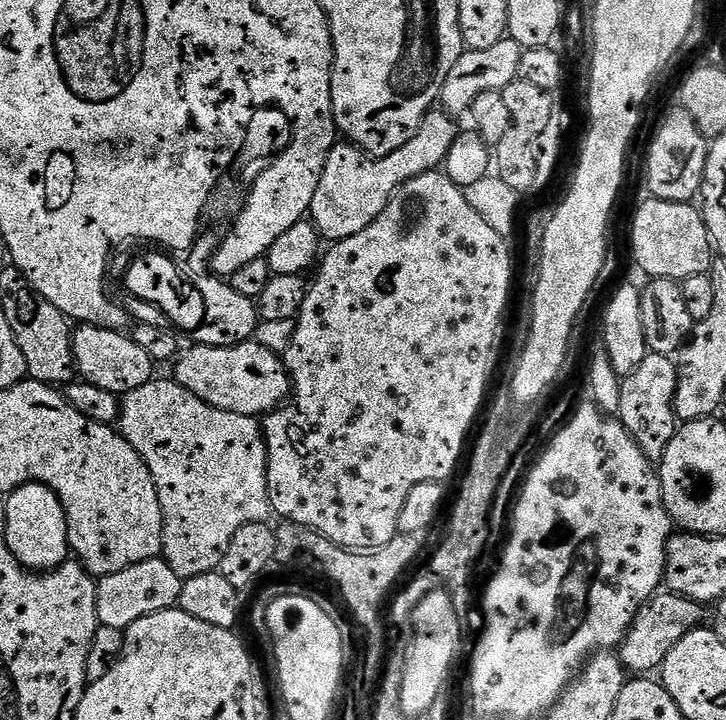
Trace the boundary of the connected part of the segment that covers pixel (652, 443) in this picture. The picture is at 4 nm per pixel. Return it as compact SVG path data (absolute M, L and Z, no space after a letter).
M649 354L634 374L620 382L620 410L618 419L632 435L634 442L646 454L646 458L658 462L666 454L666 446L674 438L678 427L674 410L674 394L678 386L677 361L671 355Z

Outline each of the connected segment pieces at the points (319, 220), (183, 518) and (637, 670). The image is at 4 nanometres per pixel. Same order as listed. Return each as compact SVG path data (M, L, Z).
M433 110L418 126L414 138L406 142L394 154L369 159L351 142L338 142L326 158L326 170L322 170L322 182L314 190L314 202L310 209L312 225L325 241L335 242L362 234L388 204L397 188L427 172L435 172L443 165L458 135L457 121L443 110Z
M153 378L146 386L127 392L119 401L118 431L128 439L130 446L134 446L134 450L138 450L154 478L164 519L162 559L180 580L217 571L226 554L226 546L230 546L230 538L234 538L242 526L263 524L269 519L268 447L257 417L218 410L190 394L190 390L176 383L175 379Z
M661 590L651 596L638 610L630 630L618 646L618 655L625 669L632 674L655 673L663 665L666 654L670 654L686 634L705 623L704 612L697 600L679 596L676 592Z

